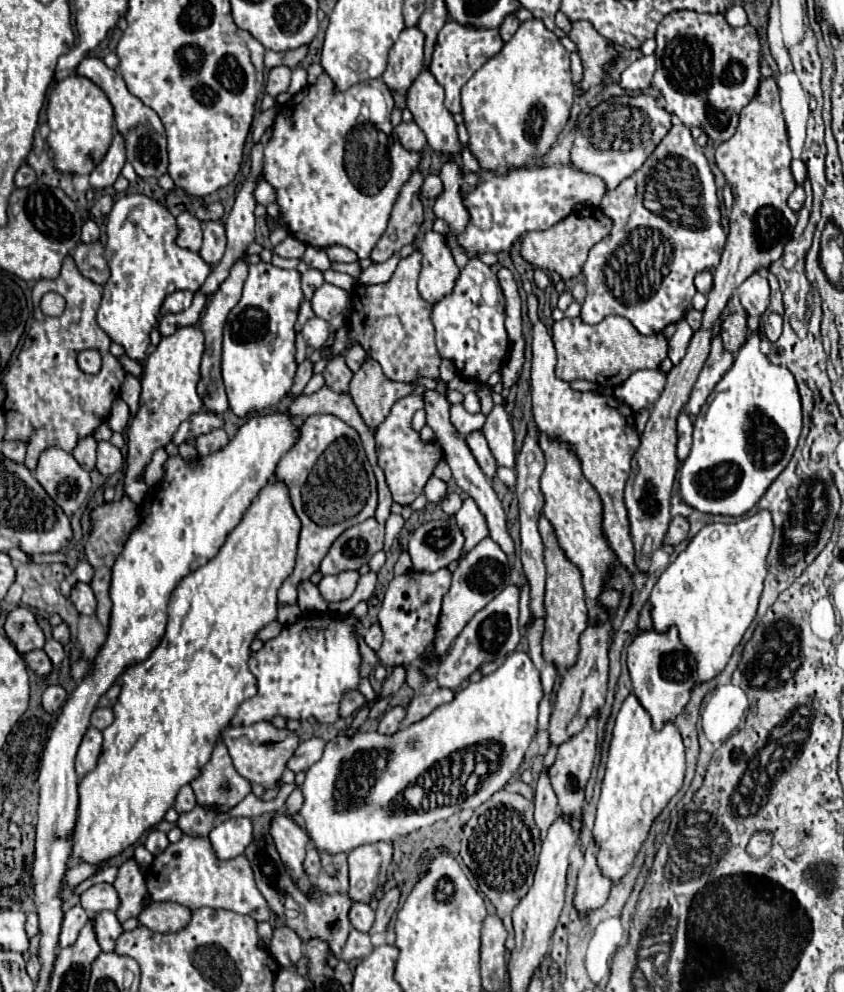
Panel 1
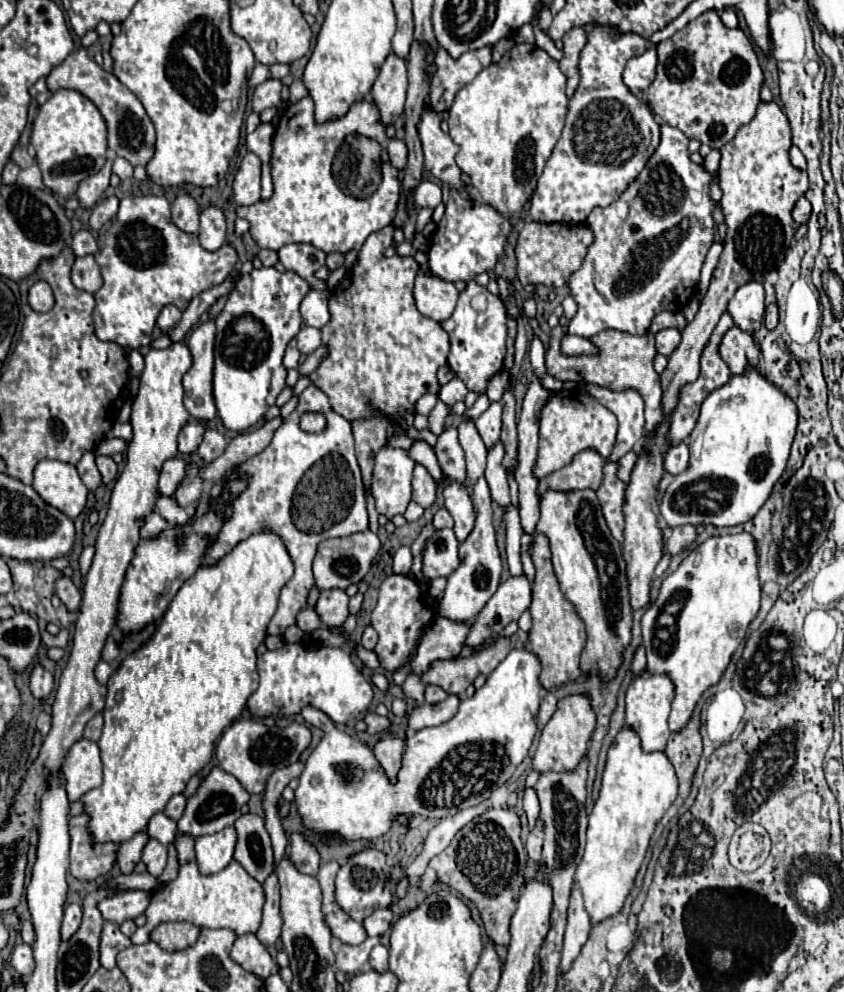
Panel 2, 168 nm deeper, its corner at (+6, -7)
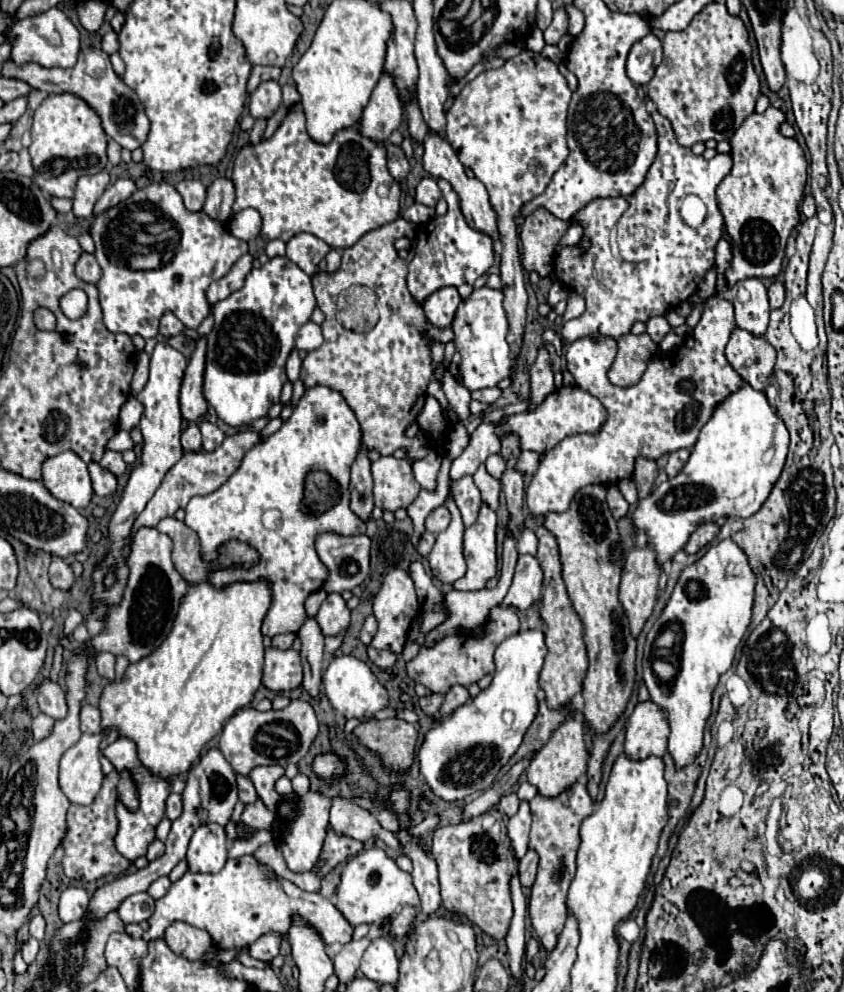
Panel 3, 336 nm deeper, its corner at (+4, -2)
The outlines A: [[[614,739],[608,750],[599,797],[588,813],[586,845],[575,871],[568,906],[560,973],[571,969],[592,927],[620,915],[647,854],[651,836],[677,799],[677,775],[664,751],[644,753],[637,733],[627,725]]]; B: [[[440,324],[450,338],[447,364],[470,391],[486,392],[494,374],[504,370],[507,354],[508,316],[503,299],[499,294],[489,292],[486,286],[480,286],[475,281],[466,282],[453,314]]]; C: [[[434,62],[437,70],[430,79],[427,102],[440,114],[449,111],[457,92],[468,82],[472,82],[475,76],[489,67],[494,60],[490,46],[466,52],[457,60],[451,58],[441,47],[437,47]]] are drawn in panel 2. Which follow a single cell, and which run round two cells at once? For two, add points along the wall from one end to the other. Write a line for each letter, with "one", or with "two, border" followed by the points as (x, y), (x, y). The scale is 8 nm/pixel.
A: two, border (574, 885), (580, 892), (581, 903), (588, 913), (589, 925), (591, 927)
B: one
C: one

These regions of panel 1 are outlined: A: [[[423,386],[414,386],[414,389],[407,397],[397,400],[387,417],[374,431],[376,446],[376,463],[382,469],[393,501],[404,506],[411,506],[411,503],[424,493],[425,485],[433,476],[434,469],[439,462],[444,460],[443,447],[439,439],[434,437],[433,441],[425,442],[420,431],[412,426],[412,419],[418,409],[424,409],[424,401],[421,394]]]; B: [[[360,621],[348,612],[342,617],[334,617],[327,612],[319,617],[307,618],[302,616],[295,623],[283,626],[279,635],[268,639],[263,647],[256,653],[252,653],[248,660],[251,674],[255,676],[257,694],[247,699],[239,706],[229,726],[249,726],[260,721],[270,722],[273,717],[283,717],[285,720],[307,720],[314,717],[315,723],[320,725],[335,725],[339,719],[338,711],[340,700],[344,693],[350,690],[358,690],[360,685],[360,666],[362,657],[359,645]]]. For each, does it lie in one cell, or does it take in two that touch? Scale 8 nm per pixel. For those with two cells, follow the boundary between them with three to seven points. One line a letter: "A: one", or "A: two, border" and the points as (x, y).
A: one
B: one

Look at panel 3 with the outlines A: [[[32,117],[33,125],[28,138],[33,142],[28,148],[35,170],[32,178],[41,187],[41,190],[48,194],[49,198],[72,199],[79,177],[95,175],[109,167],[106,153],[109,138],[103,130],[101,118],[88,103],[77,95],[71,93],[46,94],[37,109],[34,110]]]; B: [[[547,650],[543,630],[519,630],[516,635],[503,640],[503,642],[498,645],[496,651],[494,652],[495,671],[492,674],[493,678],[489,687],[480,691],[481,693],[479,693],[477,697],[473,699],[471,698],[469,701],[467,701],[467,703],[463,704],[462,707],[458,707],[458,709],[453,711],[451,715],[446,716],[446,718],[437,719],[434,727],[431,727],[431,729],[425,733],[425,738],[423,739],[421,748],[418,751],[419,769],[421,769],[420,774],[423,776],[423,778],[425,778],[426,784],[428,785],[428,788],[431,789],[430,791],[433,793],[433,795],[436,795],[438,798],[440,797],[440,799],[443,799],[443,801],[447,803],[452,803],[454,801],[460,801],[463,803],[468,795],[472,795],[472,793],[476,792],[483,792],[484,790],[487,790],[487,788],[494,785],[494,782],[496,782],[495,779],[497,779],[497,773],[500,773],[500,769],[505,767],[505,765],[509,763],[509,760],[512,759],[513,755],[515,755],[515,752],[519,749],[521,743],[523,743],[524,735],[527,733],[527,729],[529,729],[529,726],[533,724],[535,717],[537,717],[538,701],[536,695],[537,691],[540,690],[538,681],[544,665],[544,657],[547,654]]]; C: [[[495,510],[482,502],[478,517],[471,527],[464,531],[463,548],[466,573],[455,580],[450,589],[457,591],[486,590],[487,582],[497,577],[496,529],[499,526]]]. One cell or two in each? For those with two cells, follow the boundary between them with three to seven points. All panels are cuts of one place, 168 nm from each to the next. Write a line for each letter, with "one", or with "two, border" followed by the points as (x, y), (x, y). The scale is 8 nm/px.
A: one
B: one
C: one

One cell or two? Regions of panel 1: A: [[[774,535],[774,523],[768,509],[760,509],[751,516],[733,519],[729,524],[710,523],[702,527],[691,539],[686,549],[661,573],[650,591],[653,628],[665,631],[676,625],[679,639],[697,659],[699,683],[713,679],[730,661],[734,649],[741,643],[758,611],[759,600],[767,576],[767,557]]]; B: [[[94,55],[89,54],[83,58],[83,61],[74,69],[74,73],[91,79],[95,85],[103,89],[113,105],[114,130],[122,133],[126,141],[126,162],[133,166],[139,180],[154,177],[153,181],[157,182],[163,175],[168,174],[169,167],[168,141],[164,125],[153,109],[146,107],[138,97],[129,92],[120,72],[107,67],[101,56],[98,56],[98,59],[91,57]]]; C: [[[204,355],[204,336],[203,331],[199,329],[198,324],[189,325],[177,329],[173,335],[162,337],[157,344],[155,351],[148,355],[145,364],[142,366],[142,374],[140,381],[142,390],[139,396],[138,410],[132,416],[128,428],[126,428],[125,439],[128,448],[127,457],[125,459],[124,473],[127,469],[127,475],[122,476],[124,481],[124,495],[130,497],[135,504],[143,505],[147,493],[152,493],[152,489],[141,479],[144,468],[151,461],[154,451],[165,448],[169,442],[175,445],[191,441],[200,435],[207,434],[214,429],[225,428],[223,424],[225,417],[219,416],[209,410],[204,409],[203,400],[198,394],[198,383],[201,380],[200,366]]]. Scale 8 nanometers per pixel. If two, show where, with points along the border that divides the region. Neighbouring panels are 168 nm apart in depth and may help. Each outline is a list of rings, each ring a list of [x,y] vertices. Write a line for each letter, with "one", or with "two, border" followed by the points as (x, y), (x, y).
A: one
B: one
C: two, border (203, 409), (191, 414), (176, 429), (172, 435), (172, 441)

